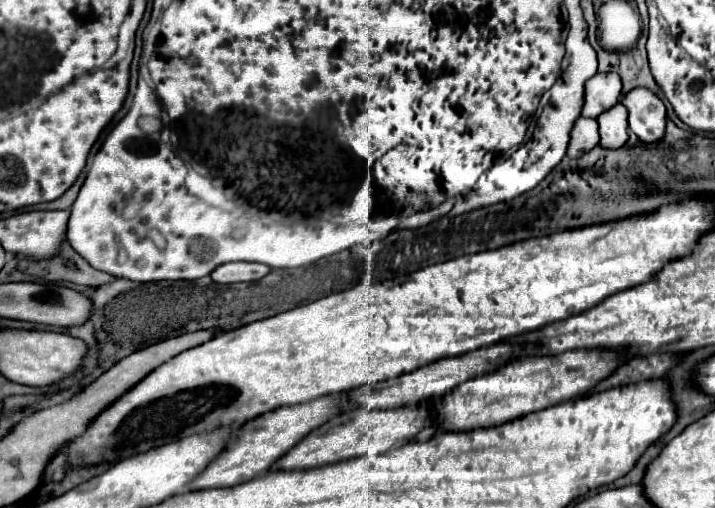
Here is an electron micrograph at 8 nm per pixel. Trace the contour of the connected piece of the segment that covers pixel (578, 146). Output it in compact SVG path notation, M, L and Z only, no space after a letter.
M580 117L570 135L568 157L582 157L584 153L592 151L598 145L598 141L600 141L600 135L598 135L596 119Z

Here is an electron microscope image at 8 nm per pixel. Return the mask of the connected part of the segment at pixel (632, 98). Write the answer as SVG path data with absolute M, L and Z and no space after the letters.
M634 89L630 95L620 99L626 105L630 117L630 129L644 143L662 141L666 133L666 107L664 103L646 89Z

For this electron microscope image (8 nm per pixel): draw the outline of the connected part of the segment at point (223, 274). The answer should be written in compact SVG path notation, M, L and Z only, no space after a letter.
M226 263L212 271L216 283L238 283L238 281L260 281L270 273L270 267L264 263Z

